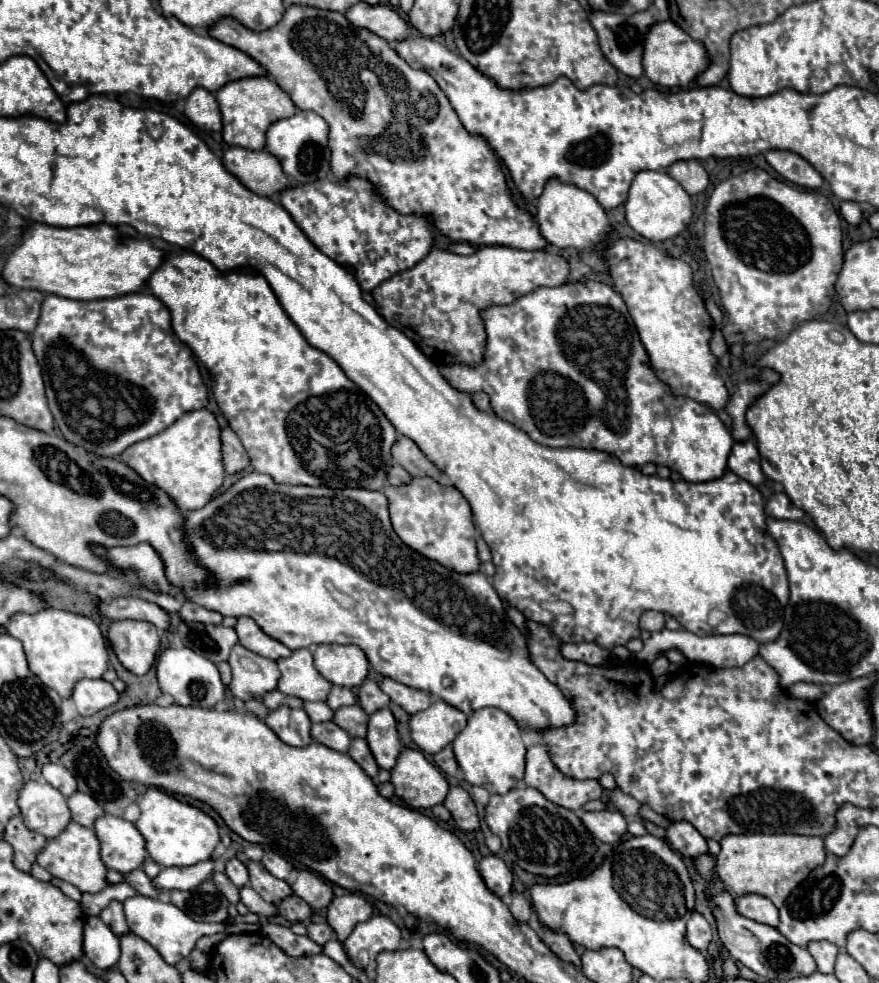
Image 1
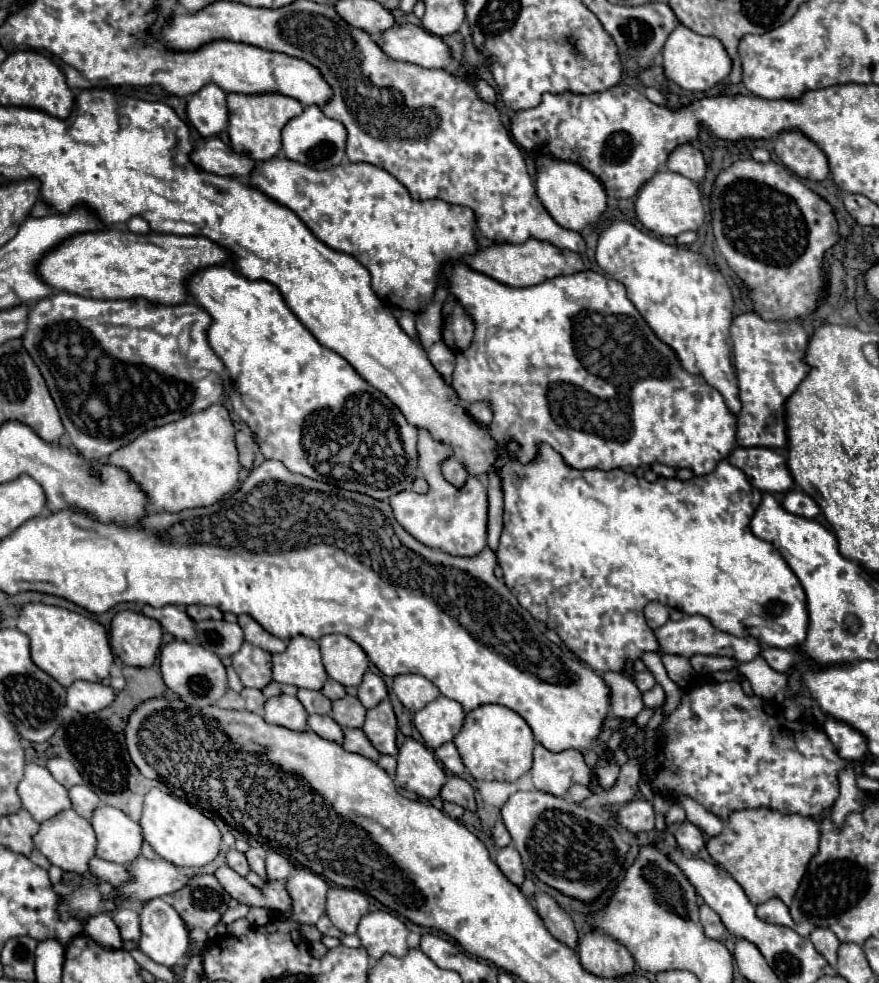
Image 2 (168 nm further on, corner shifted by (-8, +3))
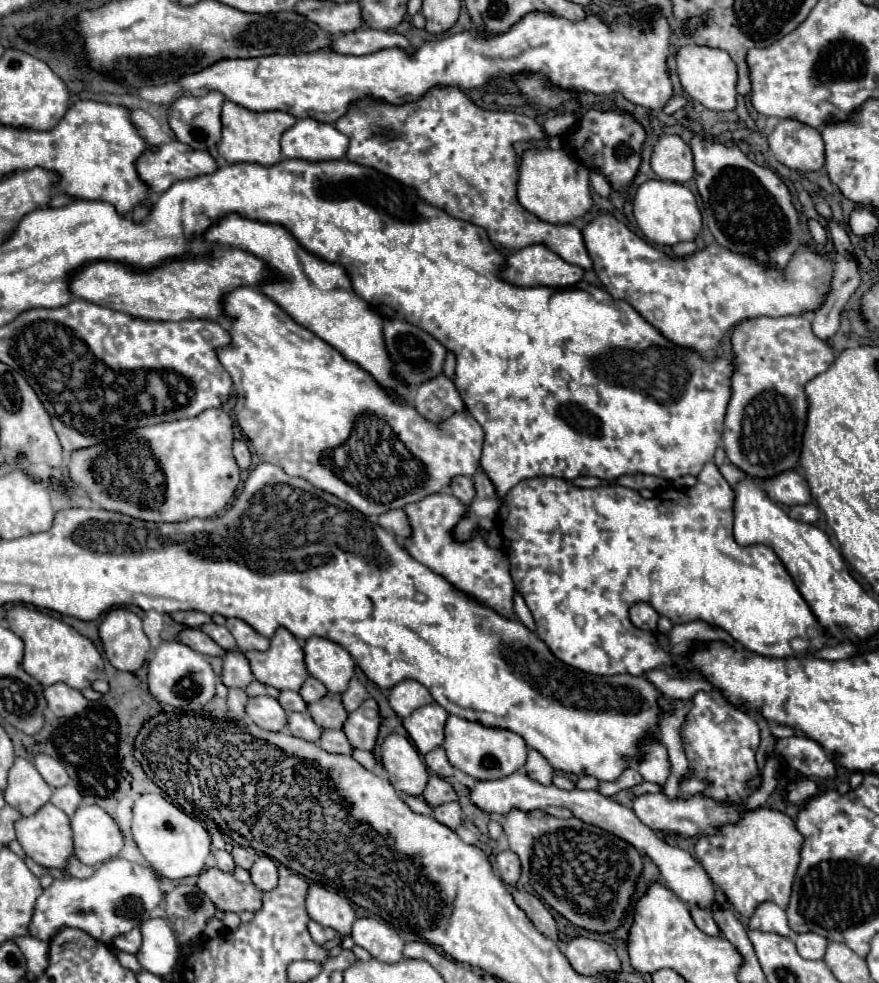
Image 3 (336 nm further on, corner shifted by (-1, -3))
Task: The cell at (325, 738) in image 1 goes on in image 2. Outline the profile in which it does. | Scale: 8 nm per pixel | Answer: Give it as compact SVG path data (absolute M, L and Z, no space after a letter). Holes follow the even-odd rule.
M310 715L308 725L322 739L328 739L328 741L334 741L334 743L344 741L344 729L330 715Z

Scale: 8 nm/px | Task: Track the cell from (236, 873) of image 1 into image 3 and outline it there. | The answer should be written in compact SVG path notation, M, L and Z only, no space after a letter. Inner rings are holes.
M213 851L213 855L215 855L215 861L217 861L217 867L221 869L221 871L227 871L227 873L233 873L233 869L235 869L235 863L233 863L233 859L231 859L231 853L227 853L227 851Z

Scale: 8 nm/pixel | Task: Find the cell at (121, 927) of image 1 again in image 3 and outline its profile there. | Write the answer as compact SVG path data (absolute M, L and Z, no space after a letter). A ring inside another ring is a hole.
M135 927L135 931L129 931L127 935L119 935L113 939L113 945L125 953L135 955L141 947L141 931Z

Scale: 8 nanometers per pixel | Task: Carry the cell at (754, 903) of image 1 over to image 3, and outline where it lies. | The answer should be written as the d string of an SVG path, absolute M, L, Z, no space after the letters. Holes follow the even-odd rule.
M765 901L755 909L753 917L749 919L749 929L771 931L771 933L777 933L781 937L789 937L791 935L785 909L781 909L779 905L775 905L771 901Z

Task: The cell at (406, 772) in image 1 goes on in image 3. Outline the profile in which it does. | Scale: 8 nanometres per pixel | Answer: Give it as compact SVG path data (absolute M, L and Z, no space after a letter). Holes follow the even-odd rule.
M391 733L381 743L381 763L389 773L391 785L407 795L421 795L429 773L417 749L407 737Z

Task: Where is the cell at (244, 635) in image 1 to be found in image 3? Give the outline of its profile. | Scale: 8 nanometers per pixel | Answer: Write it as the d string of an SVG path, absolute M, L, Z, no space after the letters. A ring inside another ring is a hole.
M227 619L227 629L235 637L237 647L241 651L251 651L251 649L255 649L255 651L267 651L267 647L269 647L269 639L263 637L263 635L259 635L251 625L247 625L241 619Z

